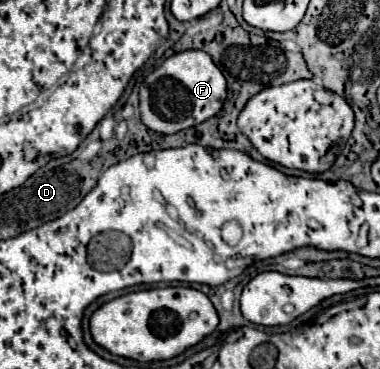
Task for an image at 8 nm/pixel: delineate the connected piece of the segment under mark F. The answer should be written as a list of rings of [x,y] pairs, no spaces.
[[[182,51],[154,69],[140,87],[142,123],[164,135],[178,133],[214,117],[226,99],[226,79],[206,51]]]

